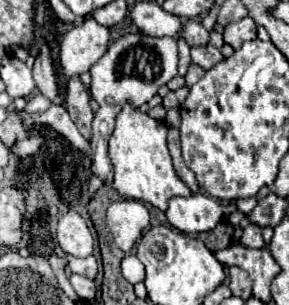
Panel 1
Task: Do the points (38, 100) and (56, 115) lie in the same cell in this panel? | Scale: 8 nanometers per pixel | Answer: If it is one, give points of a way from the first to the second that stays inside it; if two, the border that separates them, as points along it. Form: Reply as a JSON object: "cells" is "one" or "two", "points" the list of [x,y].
{"cells":"two","points":[[23,110],[29,114],[42,114],[50,108],[51,102]]}

